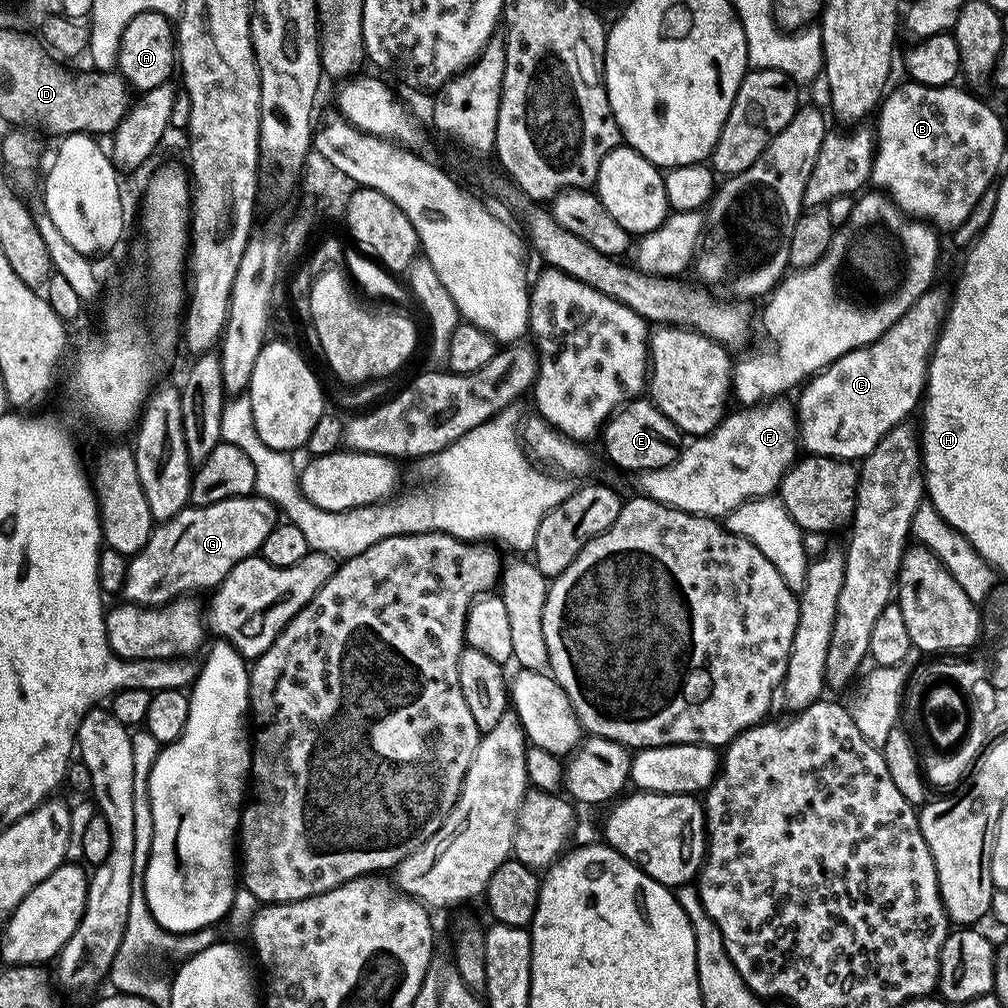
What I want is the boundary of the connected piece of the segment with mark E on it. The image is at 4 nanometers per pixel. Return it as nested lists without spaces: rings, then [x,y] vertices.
[[[637,398],[629,400],[622,407],[617,408],[612,417],[604,423],[602,429],[602,441],[604,440],[604,452],[620,468],[629,468],[633,474],[639,474],[654,468],[665,468],[668,464],[673,464],[680,456],[682,447],[682,433],[662,410],[658,410],[656,405],[648,398]]]

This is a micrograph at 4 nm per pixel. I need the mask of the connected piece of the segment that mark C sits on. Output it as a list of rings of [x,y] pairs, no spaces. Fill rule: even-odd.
[[[933,286],[878,337],[873,344],[864,348],[855,348],[842,358],[828,365],[822,372],[817,372],[799,389],[800,401],[795,401],[796,427],[798,429],[798,444],[811,455],[834,457],[838,460],[858,462],[867,457],[878,442],[894,426],[905,423],[912,411],[917,411],[926,391],[928,378],[928,361],[932,355],[932,348],[936,339],[940,337],[940,328],[944,325],[944,318],[948,315],[950,303],[949,293],[943,292],[939,286]]]

